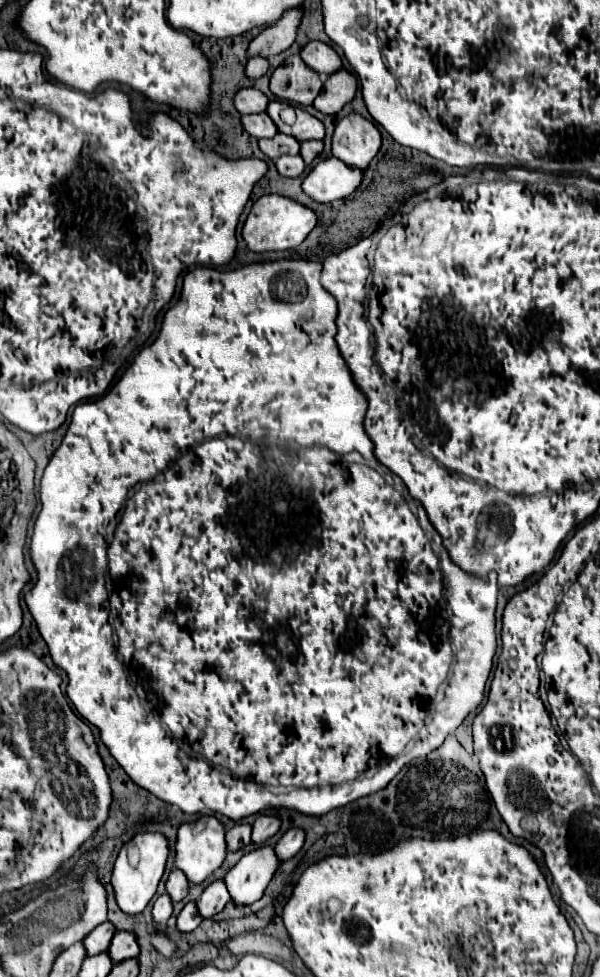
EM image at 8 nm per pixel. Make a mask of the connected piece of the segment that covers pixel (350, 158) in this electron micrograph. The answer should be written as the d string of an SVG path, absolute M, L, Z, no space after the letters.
M358 112L344 116L334 130L332 154L342 162L366 168L382 146L382 134L376 124Z

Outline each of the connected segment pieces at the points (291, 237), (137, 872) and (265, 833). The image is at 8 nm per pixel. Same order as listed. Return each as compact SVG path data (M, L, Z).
M266 194L254 202L254 206L244 222L242 236L248 244L248 248L254 252L278 252L278 250L296 248L298 244L302 244L304 238L312 232L312 228L316 224L318 224L318 216L310 208L306 208L300 202L286 198L286 196Z
M142 832L136 834L130 842L126 842L116 858L114 874L112 874L112 886L116 892L118 906L126 914L138 914L146 908L150 898L156 894L158 882L164 874L166 862L170 856L170 844L168 838L162 832Z
M260 814L252 824L252 842L264 842L280 830L280 818L270 814Z

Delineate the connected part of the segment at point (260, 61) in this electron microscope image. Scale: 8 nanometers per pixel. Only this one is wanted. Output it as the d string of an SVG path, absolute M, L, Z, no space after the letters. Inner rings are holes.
M252 56L252 58L248 60L248 64L246 64L246 74L248 74L248 78L260 78L260 76L266 74L268 66L270 66L270 62L268 62L266 58Z

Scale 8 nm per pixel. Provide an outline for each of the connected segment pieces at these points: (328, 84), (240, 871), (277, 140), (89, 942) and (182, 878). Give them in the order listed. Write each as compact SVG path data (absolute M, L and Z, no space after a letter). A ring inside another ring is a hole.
M340 68L338 72L326 76L324 88L320 96L314 100L314 106L326 114L336 114L342 110L344 104L348 104L358 90L358 80L354 74L350 74L346 68Z
M272 846L256 848L244 854L224 878L232 900L236 904L252 904L260 900L278 866L280 858Z
M276 134L274 138L260 140L258 146L270 160L276 160L278 156L284 156L284 154L300 152L300 142L294 136L286 136L286 134Z
M102 922L98 924L98 928L94 928L94 932L90 932L90 936L84 938L84 944L86 944L86 950L88 950L88 956L94 956L98 952L104 952L110 948L110 940L114 938L114 924L112 922Z
M172 870L170 876L168 876L168 882L166 882L166 892L170 894L170 898L172 898L174 902L182 900L182 898L188 894L186 874L180 872L180 870Z

